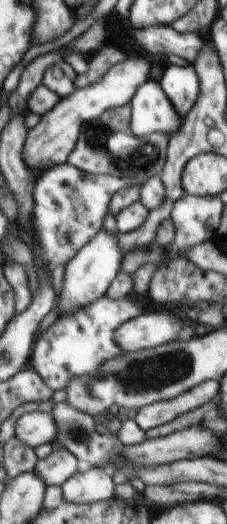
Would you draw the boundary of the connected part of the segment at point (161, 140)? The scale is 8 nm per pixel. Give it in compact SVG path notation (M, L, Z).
M130 104L107 110L104 116L84 123L80 129L79 139L68 155L67 164L91 175L112 175L115 177L136 179L141 186L150 177L161 176L166 163L168 136L154 132L146 137L136 137L130 131Z

